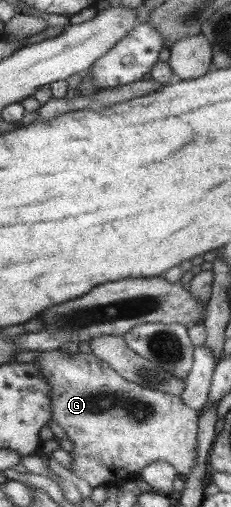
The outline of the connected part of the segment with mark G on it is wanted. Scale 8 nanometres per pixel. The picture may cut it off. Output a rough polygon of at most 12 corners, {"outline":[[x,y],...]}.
{"outline":[[93,353],[33,364],[96,488],[196,462],[200,417]]}

